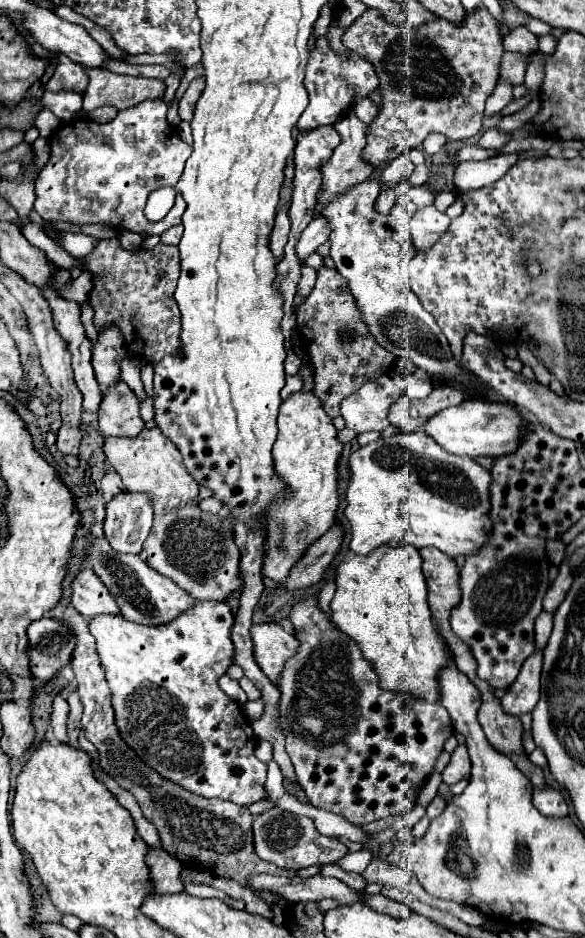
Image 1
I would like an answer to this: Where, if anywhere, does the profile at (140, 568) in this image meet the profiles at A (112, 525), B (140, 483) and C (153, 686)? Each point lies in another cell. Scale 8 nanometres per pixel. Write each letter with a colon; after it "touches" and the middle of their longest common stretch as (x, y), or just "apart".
A: touches (115, 549)
B: touches (170, 579)
C: touches (158, 624)

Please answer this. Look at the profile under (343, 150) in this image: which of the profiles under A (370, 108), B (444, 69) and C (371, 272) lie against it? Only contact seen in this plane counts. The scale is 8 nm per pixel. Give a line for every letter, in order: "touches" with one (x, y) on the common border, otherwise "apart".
A: touches (358, 116)
B: touches (363, 149)
C: touches (343, 194)

